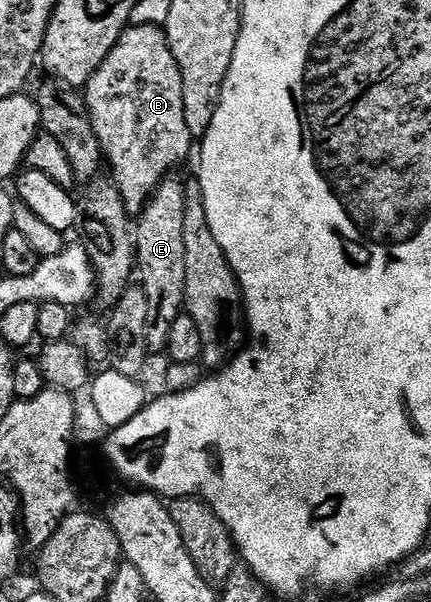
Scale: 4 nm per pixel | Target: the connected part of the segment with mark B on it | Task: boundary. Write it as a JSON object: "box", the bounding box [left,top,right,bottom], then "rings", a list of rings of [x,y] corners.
{"box":[85,24,193,216],"rings":[[[136,24],[128,25],[123,34],[117,40],[117,44],[111,50],[107,59],[101,64],[101,68],[97,68],[97,72],[93,72],[93,76],[85,87],[85,97],[87,100],[87,114],[91,118],[93,124],[93,132],[97,132],[97,140],[99,147],[103,150],[103,156],[106,165],[111,166],[110,181],[115,183],[115,187],[121,192],[121,200],[127,205],[128,215],[135,216],[140,213],[147,202],[151,199],[151,195],[163,183],[163,179],[168,177],[175,169],[186,160],[187,157],[192,157],[193,139],[189,132],[189,124],[185,124],[185,96],[183,95],[183,81],[181,80],[181,68],[177,64],[177,60],[173,56],[173,52],[167,43],[166,33],[162,29],[159,30],[155,26],[135,26]]]}

